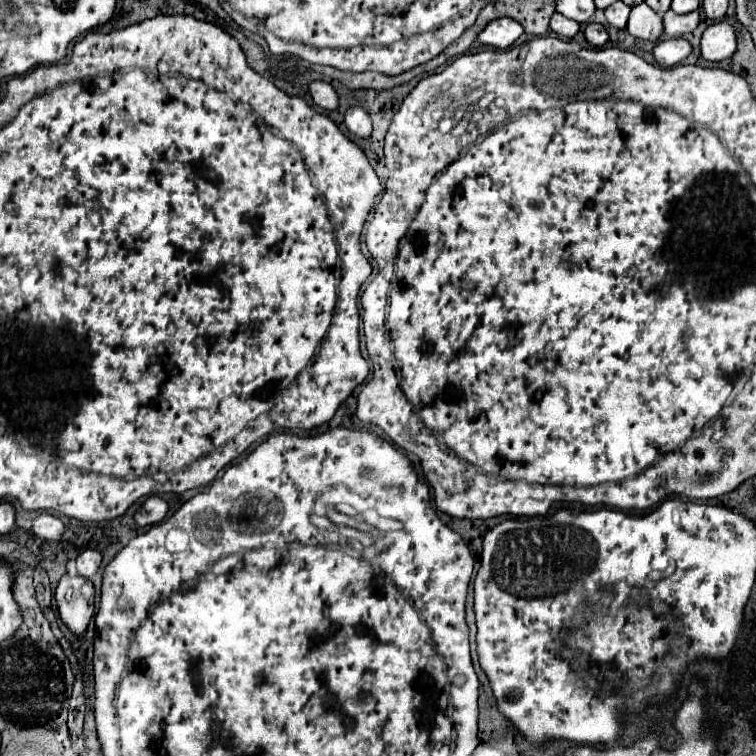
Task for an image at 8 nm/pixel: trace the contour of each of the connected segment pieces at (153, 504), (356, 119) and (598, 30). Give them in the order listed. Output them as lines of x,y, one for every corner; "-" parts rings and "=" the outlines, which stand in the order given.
149,497
143,501
141,509
135,513
135,523
139,527
149,527
165,519
169,505
161,497
=
349,107
345,111
345,125
357,137
371,135
371,117
367,115
367,111
363,107
=
589,23
589,25
585,27
585,39
587,39
587,43
593,45
593,47
603,47
603,45
607,43
609,35
607,35
607,31
605,31
603,25
599,25
599,23

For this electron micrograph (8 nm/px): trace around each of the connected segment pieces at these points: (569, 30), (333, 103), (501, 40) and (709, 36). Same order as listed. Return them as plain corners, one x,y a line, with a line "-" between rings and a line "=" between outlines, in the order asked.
555,13
555,15
551,17
551,25
549,25
549,29
551,29
555,35
563,37
563,39
573,39
575,33
579,31
579,23
573,21
573,19
563,17
561,13
=
313,81
313,83
309,83
309,93
311,93
311,97
313,97
313,101
319,105
319,107
323,107
323,109
327,109
327,111
333,111
333,109
337,109
337,93
335,93
335,89
329,85
329,83
325,83
325,81
=
501,17
501,19
493,19
485,29
481,29
481,33
477,33
477,43
491,45
497,49
507,49
521,35
523,35
523,27
515,19
=
719,21
709,25
701,35
701,57
707,61
721,61
735,53
735,31
729,23

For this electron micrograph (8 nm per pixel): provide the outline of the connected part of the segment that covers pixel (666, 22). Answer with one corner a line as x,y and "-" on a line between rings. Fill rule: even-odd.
665,11
663,13
663,33
665,37
681,37
685,33
691,33
699,23
699,13
685,13
677,15
675,11

